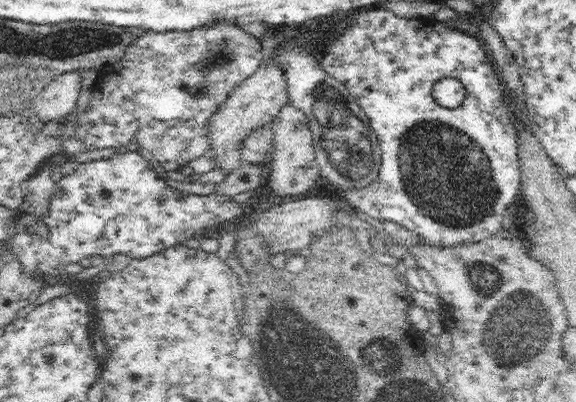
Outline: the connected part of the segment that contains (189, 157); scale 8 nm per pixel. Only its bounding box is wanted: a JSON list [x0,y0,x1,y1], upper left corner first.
[63,22,266,169]

